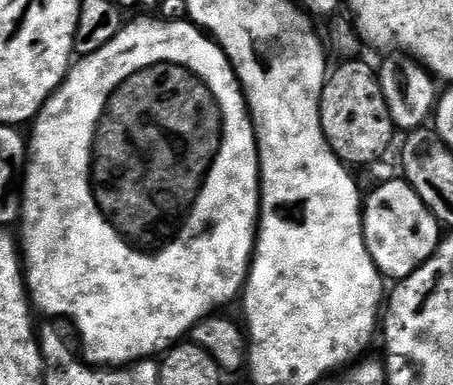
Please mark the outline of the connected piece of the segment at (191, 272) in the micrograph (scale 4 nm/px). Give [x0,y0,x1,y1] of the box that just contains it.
[19,17,260,369]

